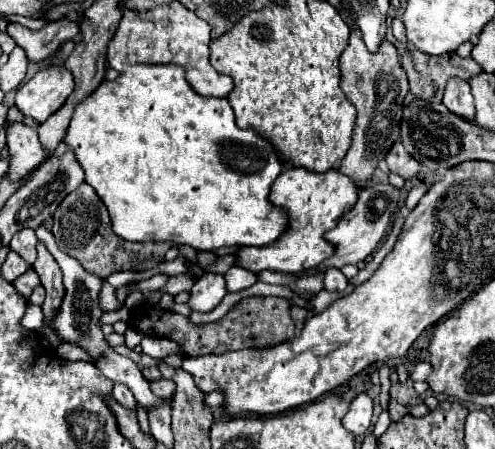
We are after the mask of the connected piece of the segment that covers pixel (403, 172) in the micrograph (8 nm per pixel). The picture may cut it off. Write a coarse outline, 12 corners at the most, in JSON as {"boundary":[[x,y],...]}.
{"boundary":[[397,141],[387,153],[391,173],[411,179],[419,163]]}

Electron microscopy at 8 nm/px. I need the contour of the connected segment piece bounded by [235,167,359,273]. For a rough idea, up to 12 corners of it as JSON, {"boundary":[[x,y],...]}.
{"boundary":[[285,167],[269,201],[289,229],[235,265],[303,273],[333,253],[323,233],[357,203],[335,169]]}

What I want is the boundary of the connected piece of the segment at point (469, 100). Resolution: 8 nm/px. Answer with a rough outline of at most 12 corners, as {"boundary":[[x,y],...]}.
{"boundary":[[449,79],[443,105],[475,119],[473,95],[463,79]]}

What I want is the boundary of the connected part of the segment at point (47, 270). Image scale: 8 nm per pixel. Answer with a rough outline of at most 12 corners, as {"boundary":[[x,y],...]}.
{"boundary":[[37,245],[33,269],[47,291],[41,309],[45,325],[61,307],[65,285],[57,261]]}

